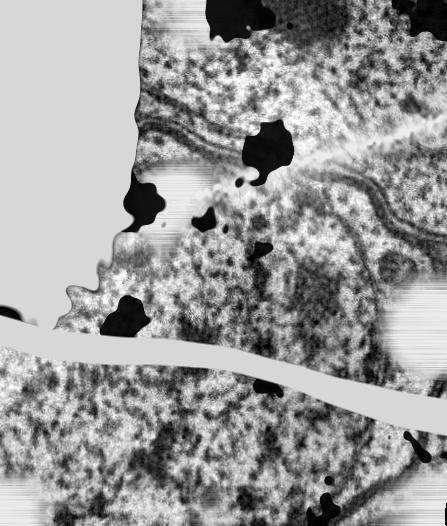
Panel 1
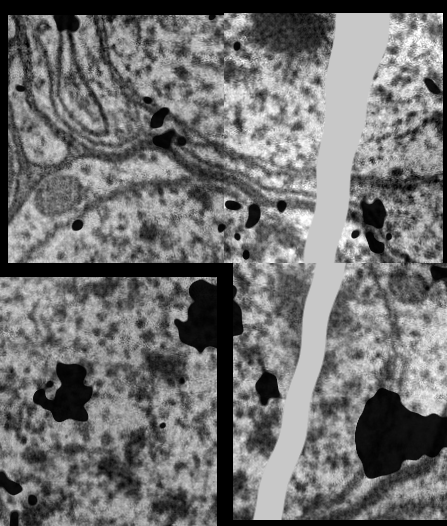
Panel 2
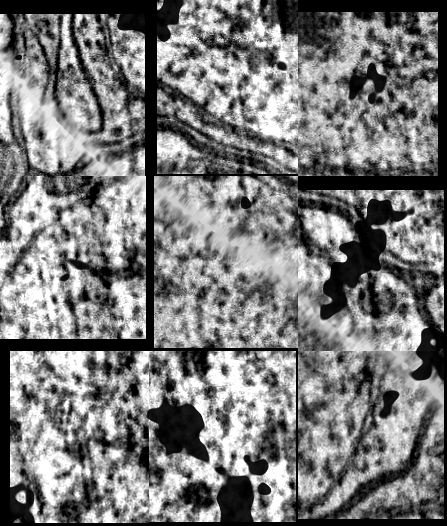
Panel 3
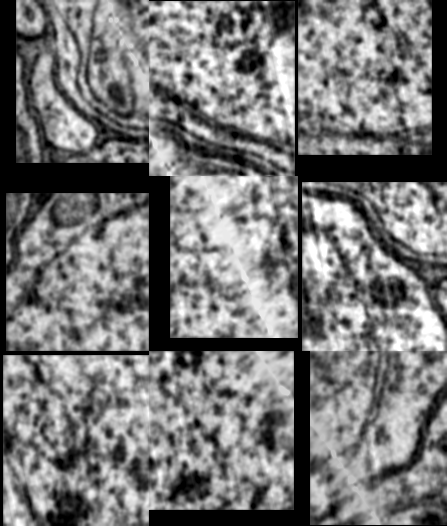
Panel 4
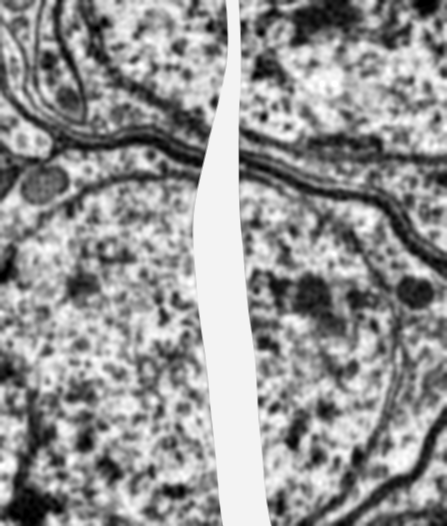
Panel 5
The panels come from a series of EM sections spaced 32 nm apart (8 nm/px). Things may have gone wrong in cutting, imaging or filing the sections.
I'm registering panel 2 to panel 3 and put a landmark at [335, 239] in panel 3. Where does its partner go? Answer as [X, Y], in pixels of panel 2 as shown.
[353, 245]

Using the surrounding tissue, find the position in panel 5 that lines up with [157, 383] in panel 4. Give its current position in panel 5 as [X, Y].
[136, 393]

